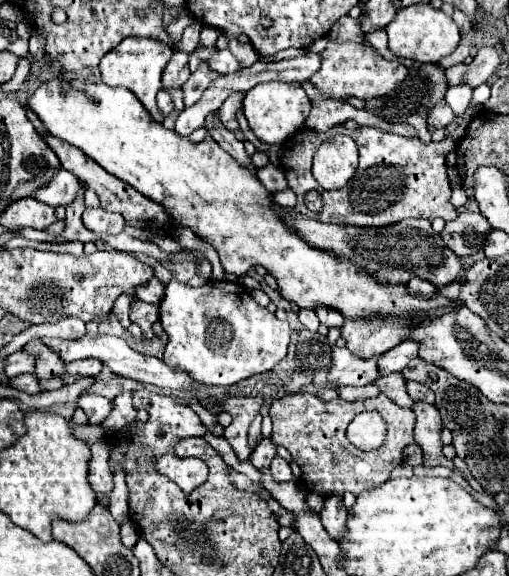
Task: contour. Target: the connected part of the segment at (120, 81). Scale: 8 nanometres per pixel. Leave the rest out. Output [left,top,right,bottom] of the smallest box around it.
[100,37,172,123]

